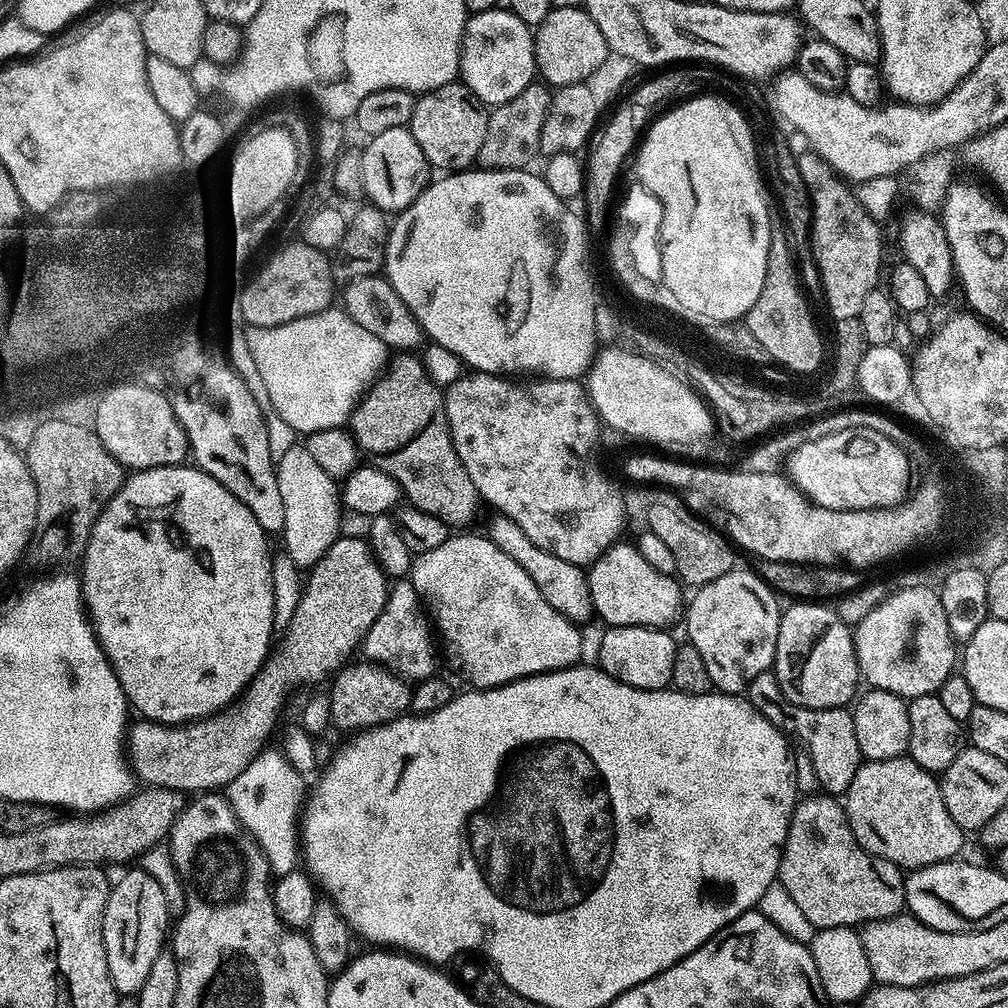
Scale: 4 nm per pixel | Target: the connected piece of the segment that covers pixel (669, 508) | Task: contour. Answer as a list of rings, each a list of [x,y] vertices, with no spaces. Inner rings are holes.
[[[664,494],[648,508],[647,531],[658,534],[666,547],[674,554],[676,563],[676,576],[685,585],[699,586],[706,582],[714,582],[714,578],[722,578],[722,574],[737,567],[738,560],[728,545],[728,540],[720,532],[715,532],[704,520],[699,520],[682,501],[679,495]],[[688,583],[688,584],[687,584]]]

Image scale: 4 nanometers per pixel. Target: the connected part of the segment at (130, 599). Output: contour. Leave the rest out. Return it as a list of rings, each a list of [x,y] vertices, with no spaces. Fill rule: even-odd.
[[[173,466],[171,468],[146,468],[136,470],[125,479],[118,494],[100,511],[96,525],[88,539],[82,557],[82,595],[88,619],[96,631],[96,640],[106,654],[108,664],[114,670],[129,705],[140,711],[145,720],[159,724],[186,724],[202,720],[221,712],[248,687],[258,670],[268,659],[273,643],[274,590],[272,589],[272,556],[268,552],[268,540],[264,525],[250,514],[250,510],[222,482],[195,466]]]

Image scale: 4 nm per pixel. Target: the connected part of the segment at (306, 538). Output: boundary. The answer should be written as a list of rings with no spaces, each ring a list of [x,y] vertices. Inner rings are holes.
[[[307,446],[288,448],[281,456],[279,453],[275,465],[282,507],[286,509],[282,548],[299,568],[310,570],[341,535],[342,492],[337,481],[332,480],[322,466],[318,466]]]

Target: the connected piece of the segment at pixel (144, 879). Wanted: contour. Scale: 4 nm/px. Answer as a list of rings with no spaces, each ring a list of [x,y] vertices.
[[[129,867],[120,881],[111,885],[106,910],[104,911],[104,945],[106,946],[106,962],[110,970],[112,984],[120,996],[135,996],[142,982],[150,975],[150,965],[158,954],[165,951],[166,937],[170,932],[170,917],[167,912],[167,902],[162,894],[162,886],[143,867]]]

